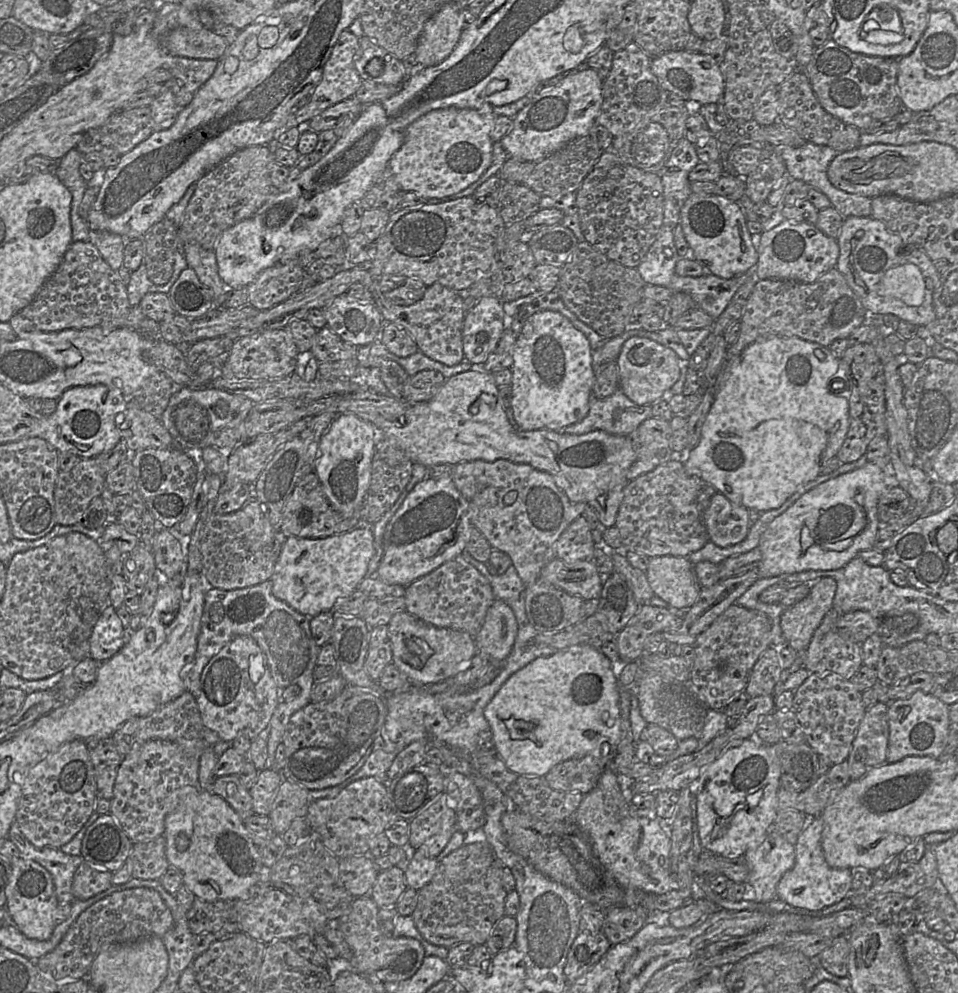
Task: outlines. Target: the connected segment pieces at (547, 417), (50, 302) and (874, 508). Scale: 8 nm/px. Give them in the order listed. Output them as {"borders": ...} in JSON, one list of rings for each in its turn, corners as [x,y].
{"borders":[[[[545,310],[533,314],[529,317],[523,326],[520,334],[517,337],[517,341],[514,347],[514,361],[511,367],[512,370],[512,401],[511,408],[513,416],[521,430],[536,430],[536,429],[548,429],[553,431],[563,431],[569,425],[582,421],[589,412],[589,397],[593,389],[594,382],[596,380],[596,374],[592,366],[592,348],[588,338],[579,331],[571,321],[562,315],[560,312]]],[[[90,241],[72,242],[56,272],[45,282],[31,303],[13,315],[8,323],[18,338],[25,338],[33,332],[54,332],[71,328],[121,328],[129,309],[127,288],[122,283],[118,271],[109,266]]],[[[868,461],[861,468],[827,480],[804,493],[787,510],[775,517],[762,534],[758,546],[761,552],[759,577],[778,577],[808,570],[837,570],[843,568],[861,552],[874,548],[876,534],[882,527],[878,502],[888,488],[883,469]]]]}

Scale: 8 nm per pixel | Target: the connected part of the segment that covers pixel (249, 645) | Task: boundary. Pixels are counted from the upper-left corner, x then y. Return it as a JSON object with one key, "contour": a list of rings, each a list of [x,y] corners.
{"contour":[[[237,636],[211,658],[202,671],[200,694],[196,701],[203,725],[215,731],[220,741],[231,743],[238,736],[247,736],[253,740],[259,735],[265,735],[273,712],[280,702],[280,690],[270,673],[264,652],[253,638]]]}

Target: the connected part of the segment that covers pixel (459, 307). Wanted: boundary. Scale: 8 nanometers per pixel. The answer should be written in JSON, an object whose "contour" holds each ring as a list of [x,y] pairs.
{"contour":[[[372,275],[369,290],[373,296],[373,303],[381,312],[384,322],[392,322],[404,328],[415,340],[419,350],[438,362],[453,366],[465,359],[462,330],[466,311],[462,292],[434,283],[426,288],[419,301],[409,306],[401,306],[383,296],[378,280],[378,277]]]}

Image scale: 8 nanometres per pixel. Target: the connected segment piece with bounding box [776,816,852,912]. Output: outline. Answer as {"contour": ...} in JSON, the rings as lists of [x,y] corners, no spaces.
{"contour":[[[821,816],[809,818],[794,845],[795,863],[779,880],[776,893],[777,899],[798,910],[819,912],[840,902],[851,893],[852,871],[850,869],[832,868],[827,864],[821,847],[822,818]]]}

